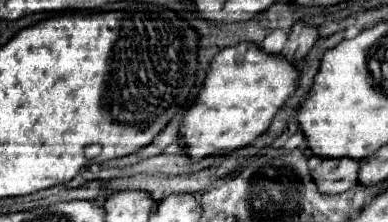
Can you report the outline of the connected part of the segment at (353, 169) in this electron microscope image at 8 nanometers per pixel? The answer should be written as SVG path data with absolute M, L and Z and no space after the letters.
M341 157L341 159L325 159L315 171L313 179L321 193L343 193L351 189L359 181L361 159Z

